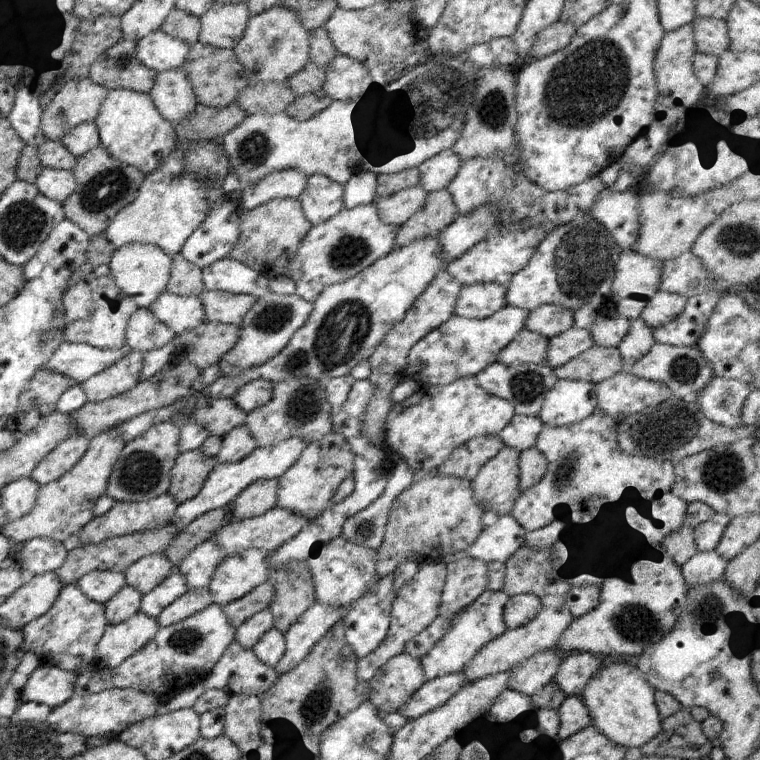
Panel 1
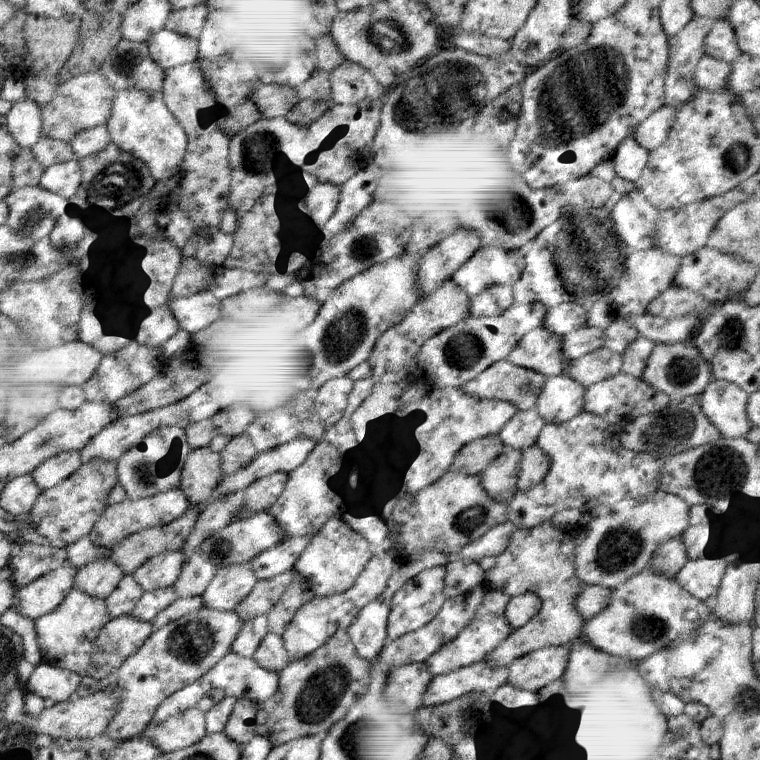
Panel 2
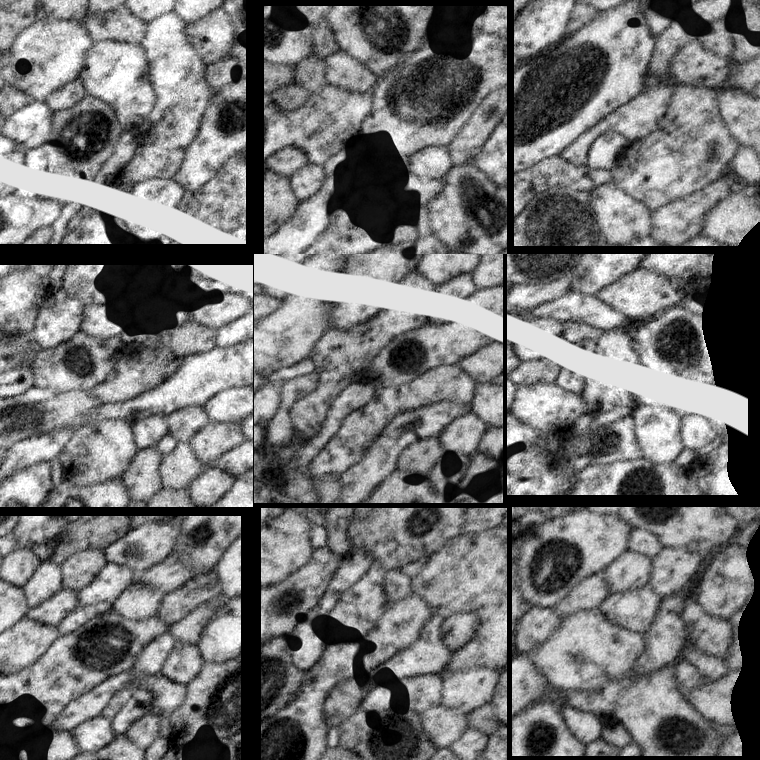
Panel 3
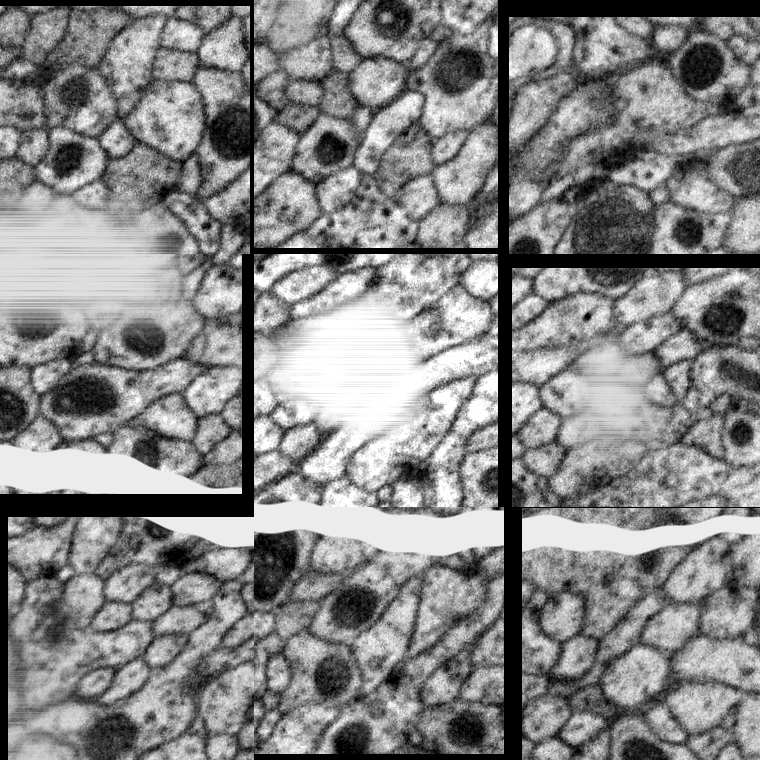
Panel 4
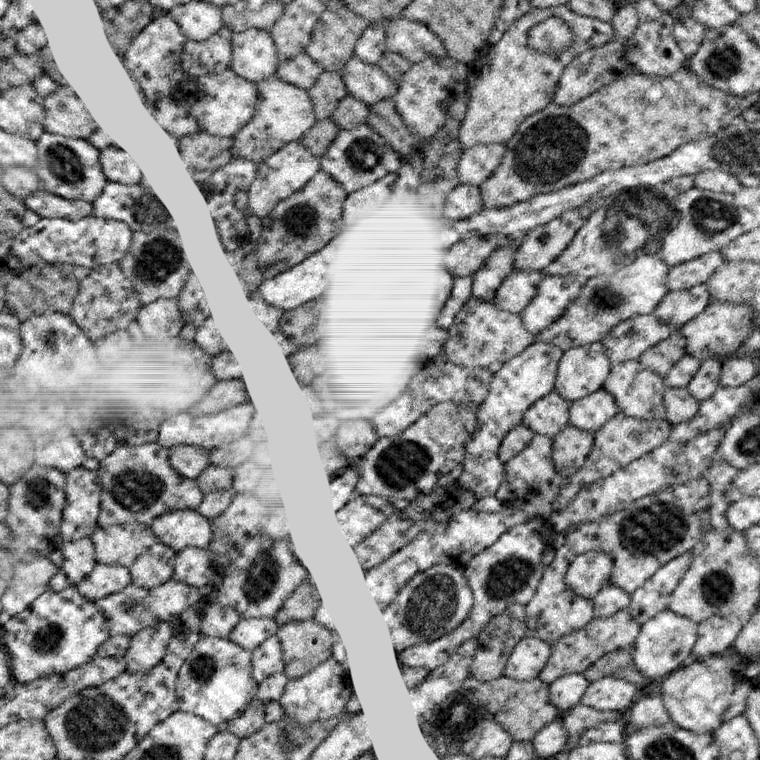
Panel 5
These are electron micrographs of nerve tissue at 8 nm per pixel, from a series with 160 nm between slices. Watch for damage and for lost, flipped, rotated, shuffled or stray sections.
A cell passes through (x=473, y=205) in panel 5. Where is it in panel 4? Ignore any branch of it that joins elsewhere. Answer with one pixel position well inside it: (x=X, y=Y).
(x=419, y=197)

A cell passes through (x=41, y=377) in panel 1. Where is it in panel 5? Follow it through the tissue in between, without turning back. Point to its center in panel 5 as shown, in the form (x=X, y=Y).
(x=9, y=454)

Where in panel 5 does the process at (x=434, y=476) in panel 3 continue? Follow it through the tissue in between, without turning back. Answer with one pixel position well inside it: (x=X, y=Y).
(x=570, y=449)

